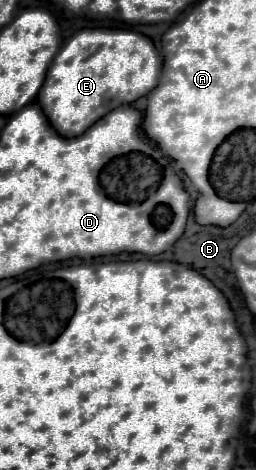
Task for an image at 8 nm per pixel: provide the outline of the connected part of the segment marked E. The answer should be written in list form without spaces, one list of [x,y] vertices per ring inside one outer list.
[[[82,29],[54,57],[36,97],[60,137],[78,137],[108,111],[130,105],[158,83],[162,61],[152,41],[128,29]]]

